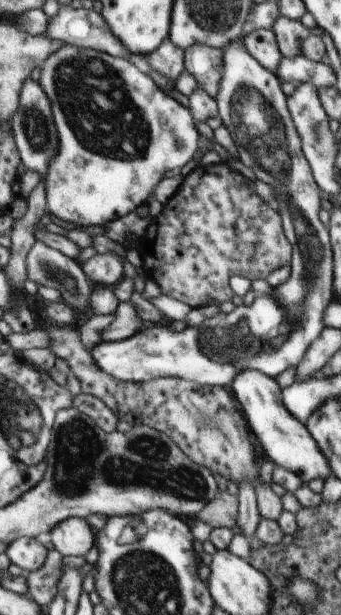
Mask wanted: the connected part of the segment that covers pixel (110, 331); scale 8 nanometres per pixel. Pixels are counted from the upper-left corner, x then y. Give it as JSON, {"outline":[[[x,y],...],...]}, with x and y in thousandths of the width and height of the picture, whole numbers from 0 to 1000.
{"outline":[[[384,488],[352,491],[352,502],[334,512],[328,527],[299,540],[299,550],[311,556],[370,553],[416,537],[416,522]]]}

